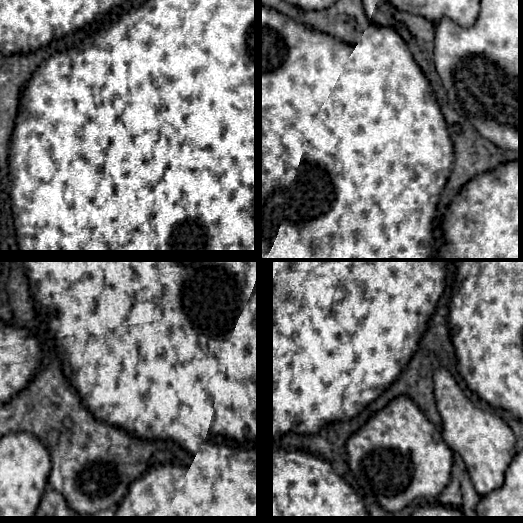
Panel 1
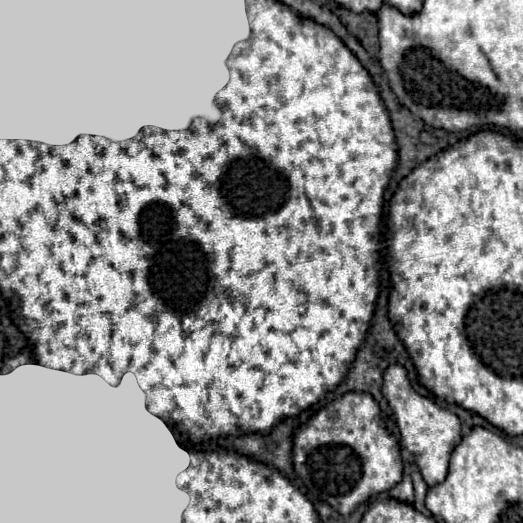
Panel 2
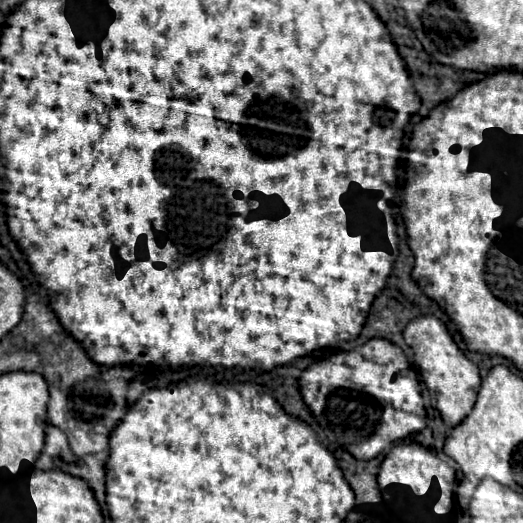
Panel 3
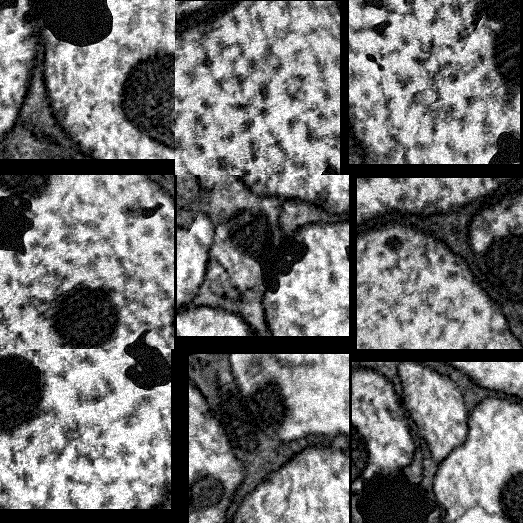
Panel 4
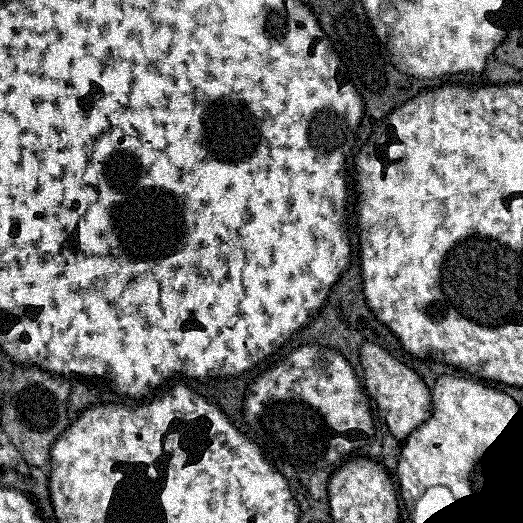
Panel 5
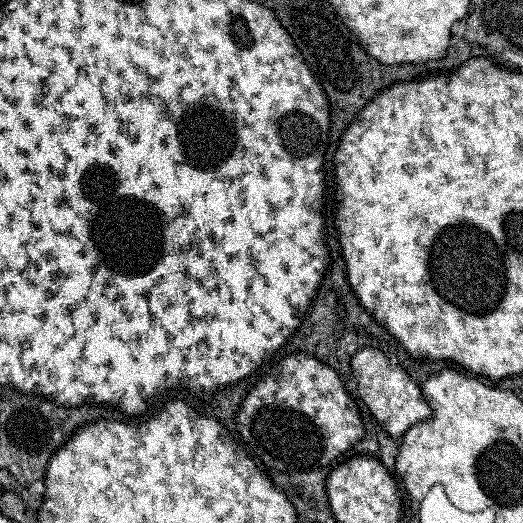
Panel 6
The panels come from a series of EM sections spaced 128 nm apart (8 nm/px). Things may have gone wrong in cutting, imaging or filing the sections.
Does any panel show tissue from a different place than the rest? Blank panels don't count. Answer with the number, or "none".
none

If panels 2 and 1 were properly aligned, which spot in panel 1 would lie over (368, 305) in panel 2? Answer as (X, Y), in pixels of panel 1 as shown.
(425, 305)

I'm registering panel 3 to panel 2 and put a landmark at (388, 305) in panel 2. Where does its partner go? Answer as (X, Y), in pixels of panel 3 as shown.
(410, 252)

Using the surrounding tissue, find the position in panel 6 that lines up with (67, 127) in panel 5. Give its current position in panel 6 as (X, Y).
(45, 151)

